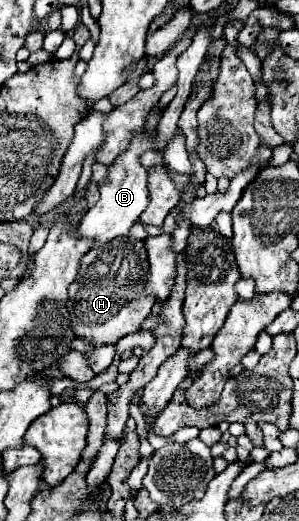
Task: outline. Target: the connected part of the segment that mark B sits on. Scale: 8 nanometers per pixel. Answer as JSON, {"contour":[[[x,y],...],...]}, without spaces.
{"contour":[[[146,124],[136,130],[130,138],[130,144],[120,156],[108,166],[106,184],[100,188],[100,200],[84,214],[84,220],[80,224],[80,236],[82,238],[94,238],[94,248],[110,242],[112,238],[126,236],[130,226],[138,222],[138,216],[148,206],[148,170],[140,164],[140,156],[148,150],[156,150],[156,138],[158,130],[148,130]]]}

